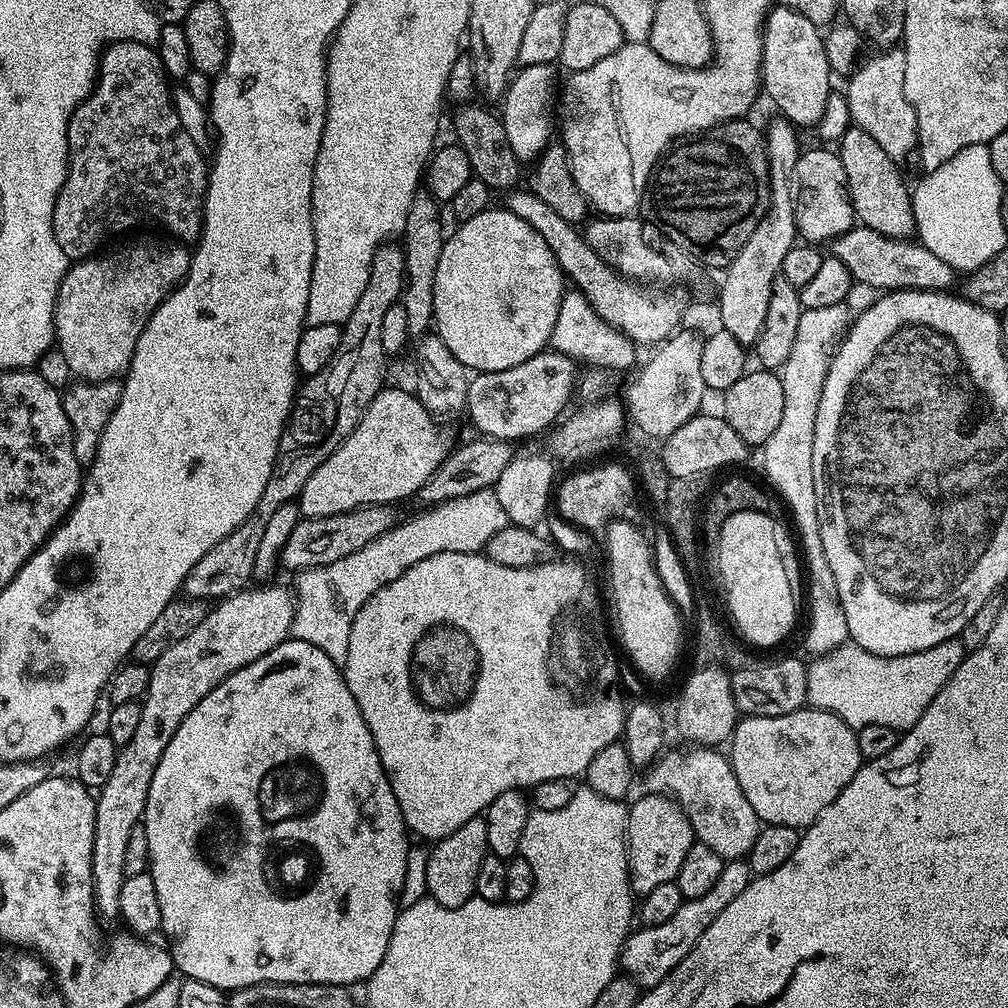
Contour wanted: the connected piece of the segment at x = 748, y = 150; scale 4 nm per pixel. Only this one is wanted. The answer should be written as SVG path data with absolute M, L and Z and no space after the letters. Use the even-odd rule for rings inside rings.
M727 120L709 128L695 137L700 148L667 144L658 161L658 174L647 178L645 223L666 229L670 240L705 267L727 268L770 206L765 133L750 121ZM748 164L752 171L760 172L760 180L748 180Z

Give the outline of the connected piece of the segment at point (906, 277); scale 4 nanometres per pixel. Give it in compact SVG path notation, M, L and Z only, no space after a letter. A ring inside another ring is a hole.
M861 224L855 225L832 244L832 252L852 275L853 281L878 290L889 291L945 291L956 278L955 269L935 257L919 241L890 238Z

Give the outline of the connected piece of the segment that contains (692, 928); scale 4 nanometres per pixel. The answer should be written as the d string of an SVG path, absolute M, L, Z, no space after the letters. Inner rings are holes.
M743 859L729 860L725 863L718 882L714 882L714 887L707 894L702 894L702 898L678 906L678 911L659 926L640 926L629 931L628 938L620 949L618 961L623 975L629 976L641 990L658 986L658 982L662 982L662 978L666 978L666 974L670 974L670 970L674 970L674 966L678 966L678 962L682 962L682 958L686 958L686 954L694 950L698 938L706 934L706 926L710 926L710 922L714 922L714 918L718 918L718 914L722 914L722 910L726 910L726 906L730 906L730 902L734 902L734 898L738 898L738 894L742 894L742 890L746 890L753 879L752 872Z

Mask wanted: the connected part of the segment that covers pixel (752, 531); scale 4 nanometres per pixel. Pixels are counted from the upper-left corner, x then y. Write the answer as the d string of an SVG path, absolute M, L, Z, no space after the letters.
M754 510L730 514L730 518L722 522L720 539L714 548L720 580L728 595L727 615L735 631L749 645L757 644L760 648L772 648L782 643L796 624L796 596L792 593L788 568L780 557L774 521L772 516Z

